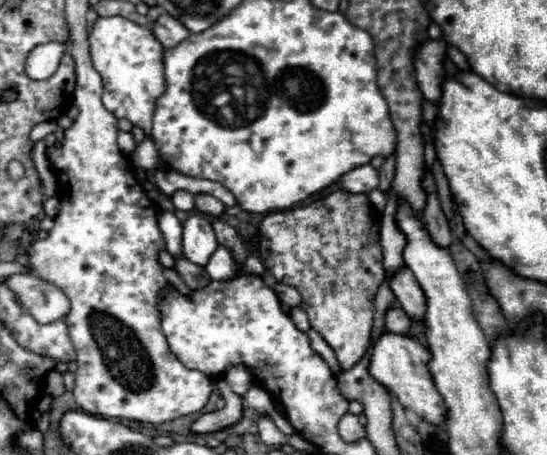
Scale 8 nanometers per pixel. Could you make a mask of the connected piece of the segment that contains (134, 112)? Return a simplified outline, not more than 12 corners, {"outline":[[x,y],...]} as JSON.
{"outline":[[99,16],[89,32],[103,104],[151,134],[165,90],[147,26]]}

